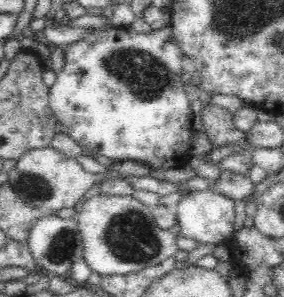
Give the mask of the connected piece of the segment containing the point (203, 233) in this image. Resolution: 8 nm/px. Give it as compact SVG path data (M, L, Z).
M204 189L189 190L178 201L176 210L177 224L181 227L180 236L191 238L199 244L226 243L234 233L234 200L223 193Z

